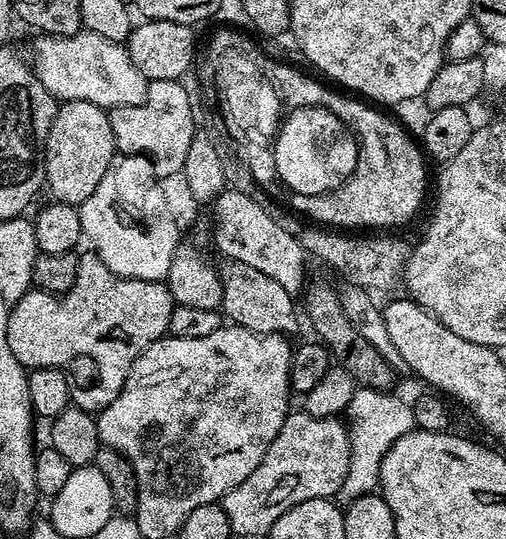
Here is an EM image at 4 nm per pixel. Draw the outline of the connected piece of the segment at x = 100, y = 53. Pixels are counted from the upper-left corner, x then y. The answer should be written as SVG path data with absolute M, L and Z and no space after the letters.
M80 31L71 37L36 36L33 68L37 79L60 102L97 103L108 111L119 105L136 105L145 99L148 80L133 67L126 48L103 35Z

